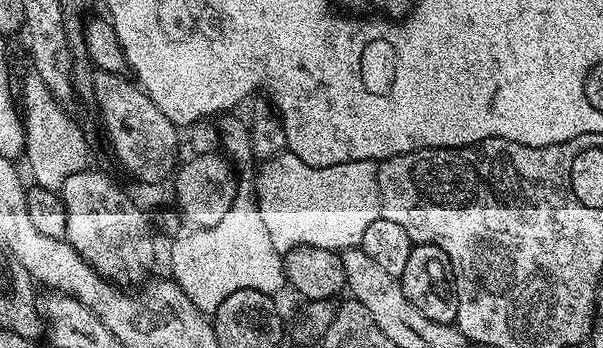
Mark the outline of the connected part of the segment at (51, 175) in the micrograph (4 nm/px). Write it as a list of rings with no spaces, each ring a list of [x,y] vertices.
[[[30,73],[30,78],[25,82],[25,106],[23,104],[27,115],[27,145],[23,154],[25,158],[29,157],[32,181],[48,190],[60,191],[67,176],[75,176],[75,172],[86,169],[87,166],[85,153],[89,150],[89,142],[79,127],[69,126],[65,109],[38,74]]]

